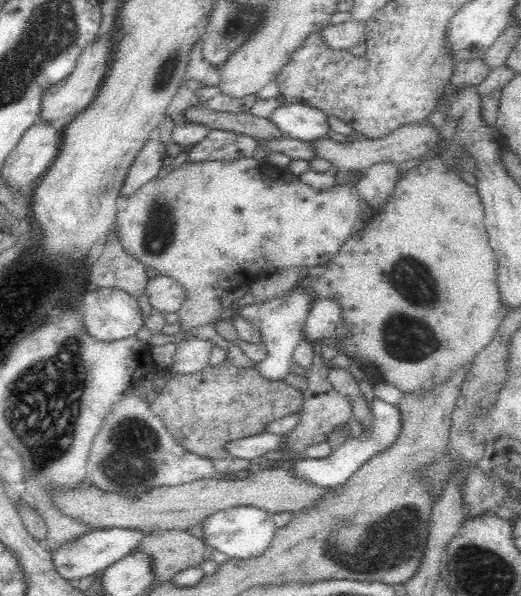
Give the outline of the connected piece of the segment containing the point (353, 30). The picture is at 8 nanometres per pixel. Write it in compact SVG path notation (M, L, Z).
M349 20L341 24L331 24L320 29L320 36L333 50L350 52L359 41L366 42L366 32L363 24Z

